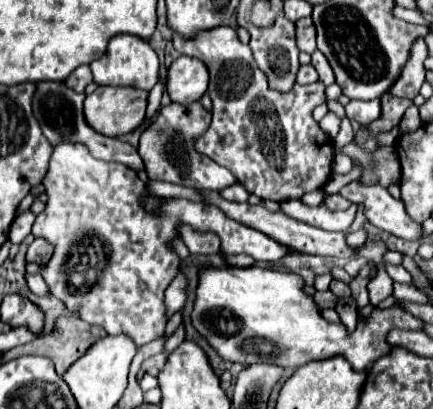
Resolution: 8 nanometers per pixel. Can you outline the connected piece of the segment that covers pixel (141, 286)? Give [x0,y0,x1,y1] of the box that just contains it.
[31,143,289,347]

